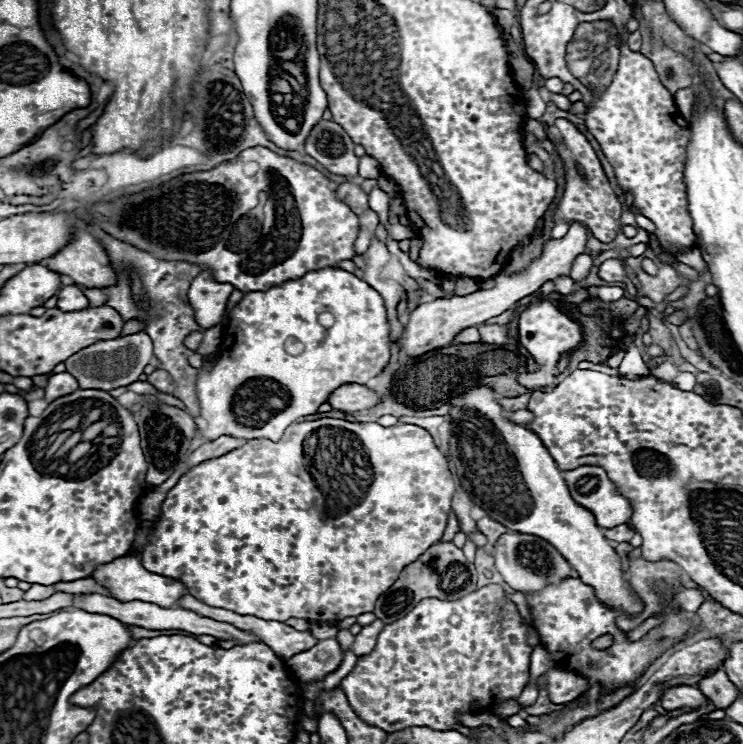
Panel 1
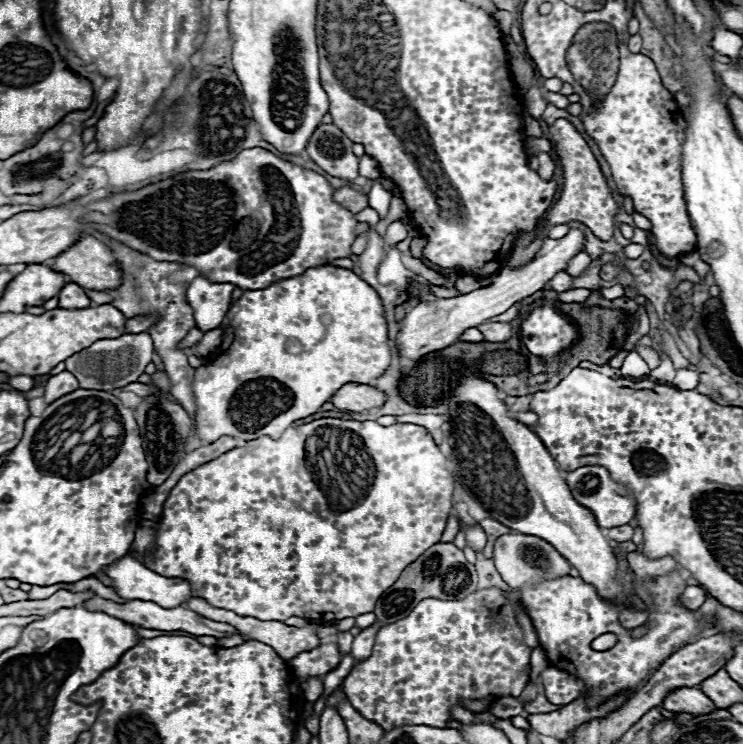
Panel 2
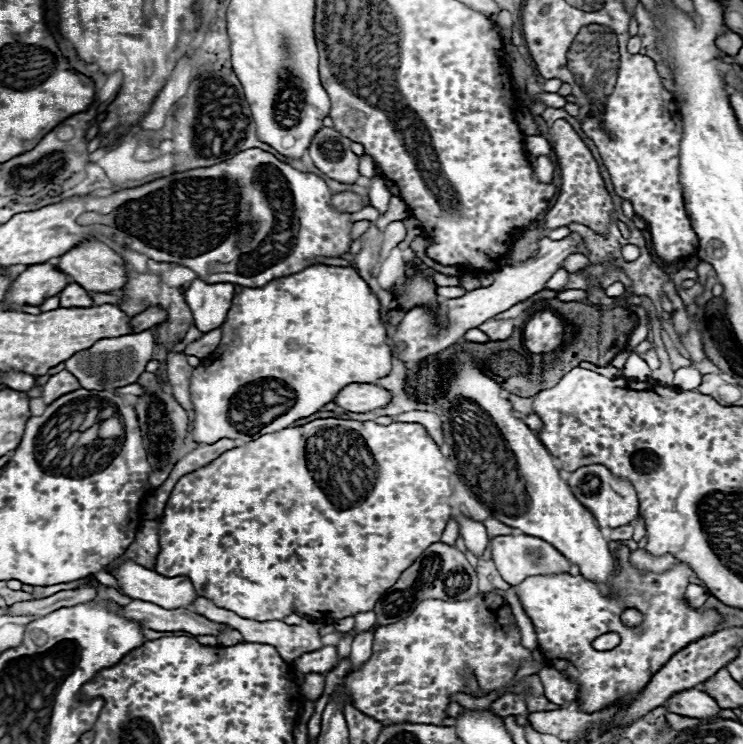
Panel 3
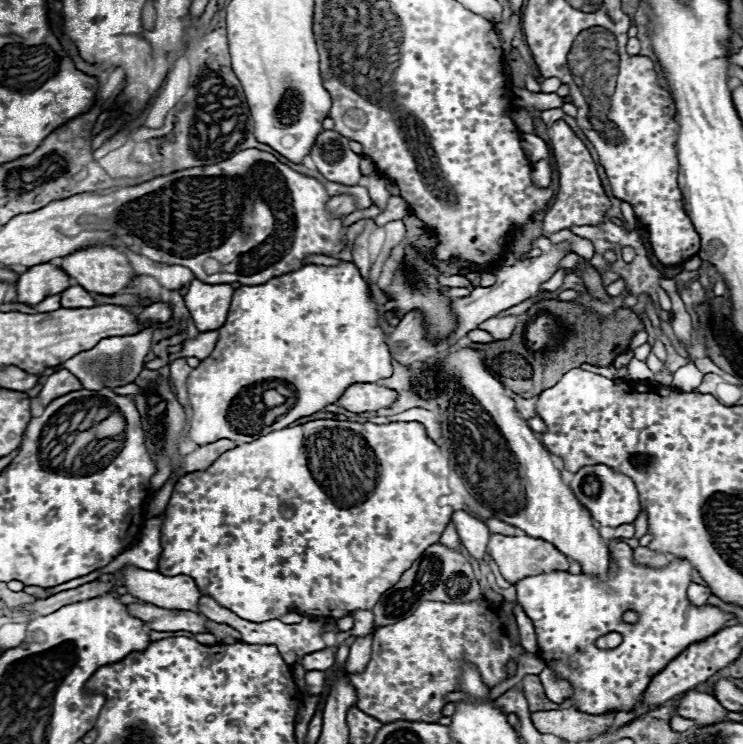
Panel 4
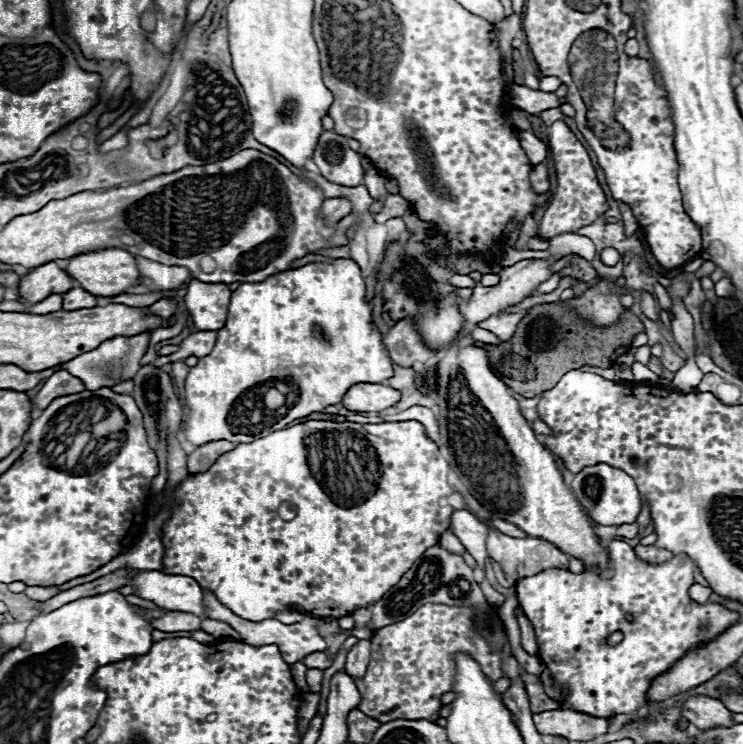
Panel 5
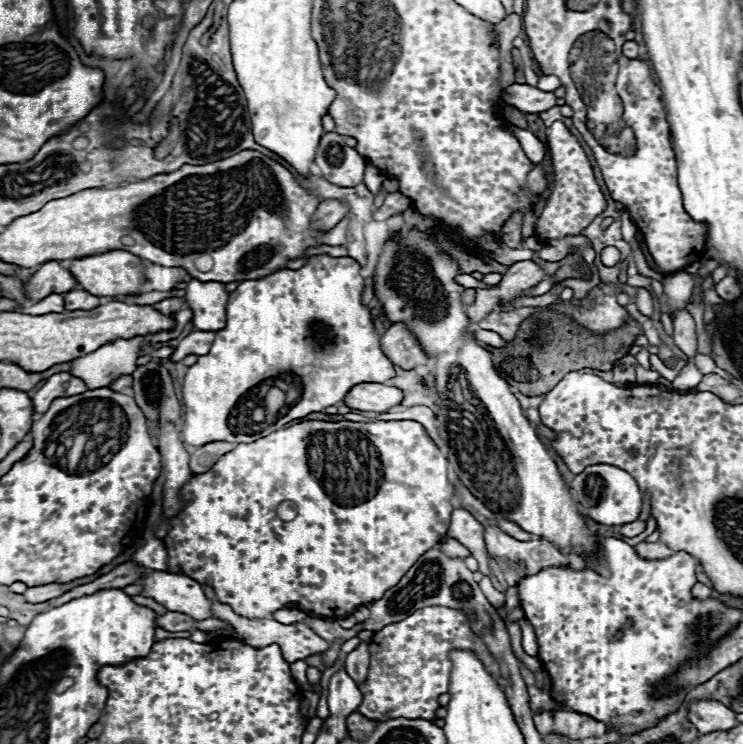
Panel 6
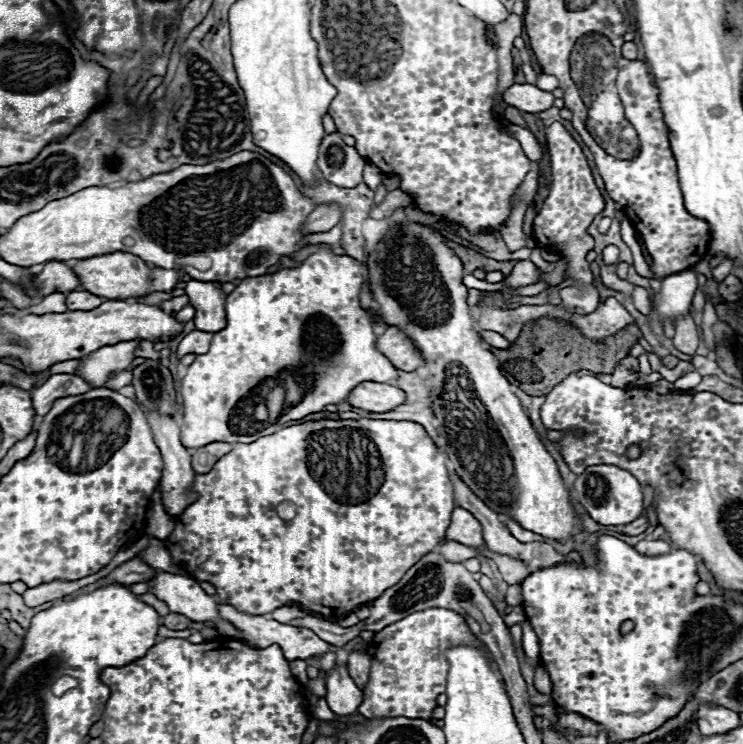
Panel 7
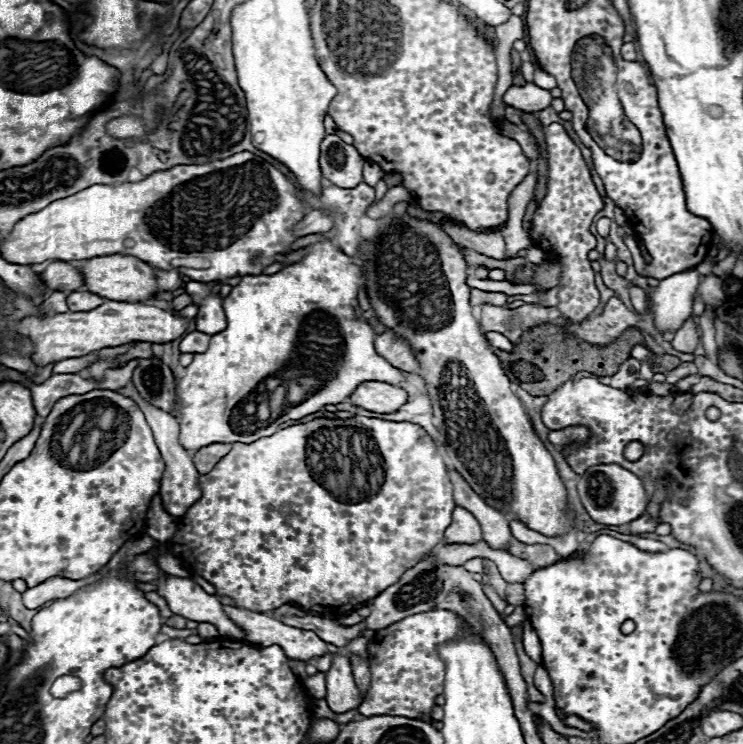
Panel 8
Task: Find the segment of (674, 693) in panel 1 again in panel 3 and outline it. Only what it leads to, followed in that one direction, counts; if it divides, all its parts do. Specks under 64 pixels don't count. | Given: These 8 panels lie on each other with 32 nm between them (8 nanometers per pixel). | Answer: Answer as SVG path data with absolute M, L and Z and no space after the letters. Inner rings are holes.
M688 688L682 692L676 692L666 700L666 710L676 712L680 716L688 718L700 718L700 720L714 720L714 716L722 710L706 692Z

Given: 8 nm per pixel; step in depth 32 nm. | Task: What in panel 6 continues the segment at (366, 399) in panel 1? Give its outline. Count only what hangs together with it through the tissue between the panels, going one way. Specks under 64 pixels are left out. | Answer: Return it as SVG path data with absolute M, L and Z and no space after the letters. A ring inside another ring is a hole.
M362 382L350 388L350 392L344 398L344 404L350 410L362 410L362 412L388 412L392 406L398 406L402 400L402 392L398 388L376 384L376 382Z

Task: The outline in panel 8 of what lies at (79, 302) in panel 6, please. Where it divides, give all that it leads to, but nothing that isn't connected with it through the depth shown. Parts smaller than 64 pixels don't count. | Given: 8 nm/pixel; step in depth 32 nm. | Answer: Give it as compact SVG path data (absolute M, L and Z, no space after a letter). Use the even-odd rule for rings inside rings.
M78 290L78 292L68 294L66 302L68 302L68 308L72 312L88 312L88 308L96 308L96 304L102 304L104 298L92 294L92 292L80 292Z

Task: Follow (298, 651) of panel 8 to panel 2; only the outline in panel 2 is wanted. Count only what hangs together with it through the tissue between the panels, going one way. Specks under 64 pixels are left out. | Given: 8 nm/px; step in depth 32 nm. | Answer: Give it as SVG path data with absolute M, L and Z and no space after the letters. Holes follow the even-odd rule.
M188 598L182 606L184 608L192 608L194 612L200 612L200 616L208 616L210 620L224 620L226 624L232 624L244 636L272 646L276 650L276 654L280 658L284 658L284 660L292 660L292 656L296 656L296 652L308 652L308 648L316 648L316 644L320 644L318 636L314 634L314 626L312 624L308 624L304 628L294 628L294 626L286 626L284 622L278 622L278 620L258 620L258 618L250 618L250 616L238 616L238 614L234 614L230 610L214 608L202 598Z

